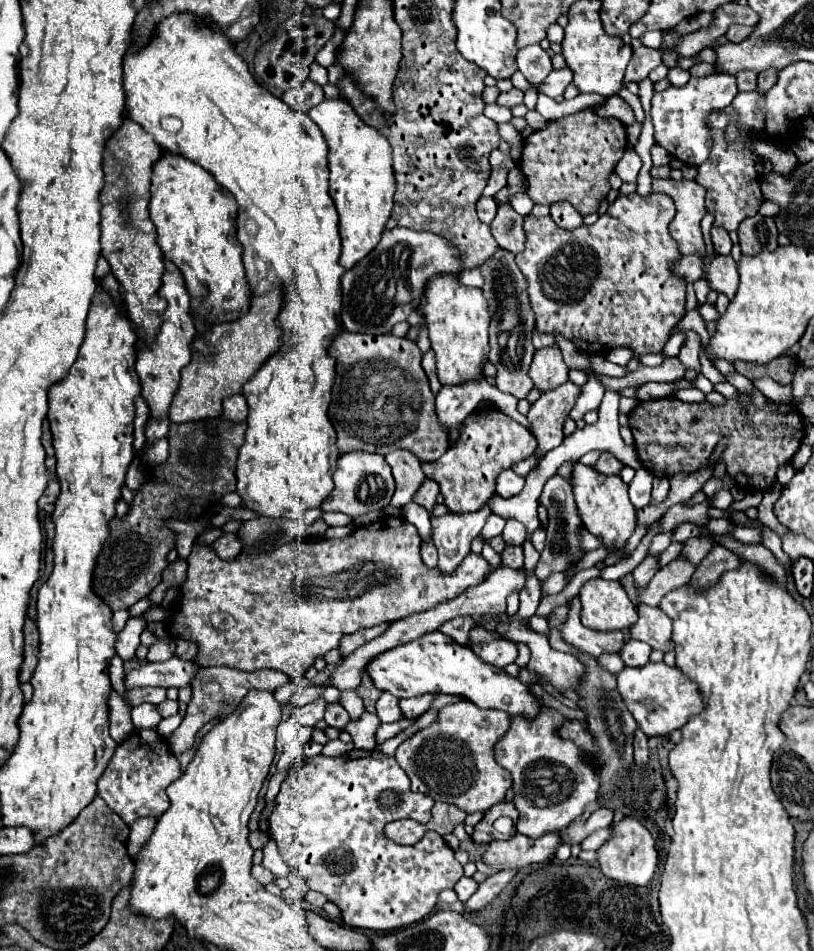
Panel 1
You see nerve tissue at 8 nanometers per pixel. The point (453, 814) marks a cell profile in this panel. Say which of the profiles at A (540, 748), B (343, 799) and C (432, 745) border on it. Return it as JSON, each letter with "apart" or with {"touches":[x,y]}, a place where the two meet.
{"A":"apart","B":{"touches":[431,812]},"C":{"touches":[453,805]}}

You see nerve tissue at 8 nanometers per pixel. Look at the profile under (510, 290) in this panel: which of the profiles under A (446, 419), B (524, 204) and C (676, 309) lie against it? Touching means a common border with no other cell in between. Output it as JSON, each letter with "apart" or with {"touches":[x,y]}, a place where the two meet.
{"A":{"touches":[506,392]},"B":"apart","C":{"touches":[526,290]}}

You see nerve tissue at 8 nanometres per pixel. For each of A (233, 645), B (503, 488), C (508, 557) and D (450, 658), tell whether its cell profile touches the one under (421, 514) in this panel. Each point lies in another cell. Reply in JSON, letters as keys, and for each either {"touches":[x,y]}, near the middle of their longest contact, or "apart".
{"A":{"touches":[414,526]},"B":"apart","C":"apart","D":"apart"}

